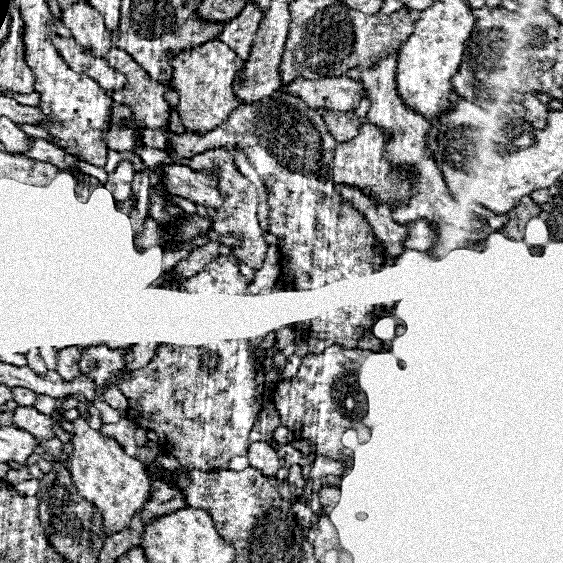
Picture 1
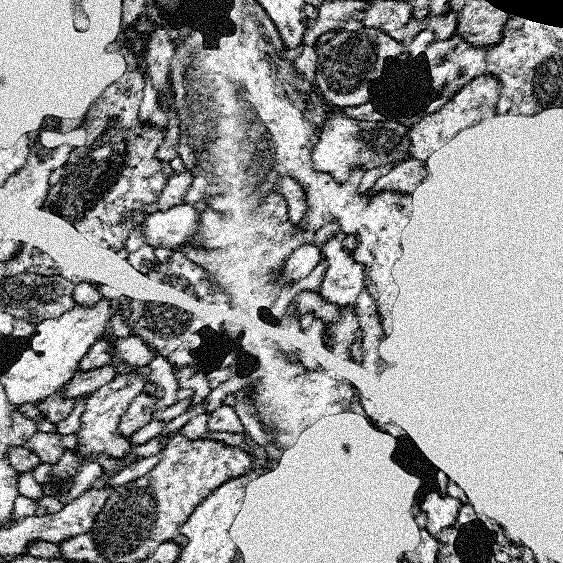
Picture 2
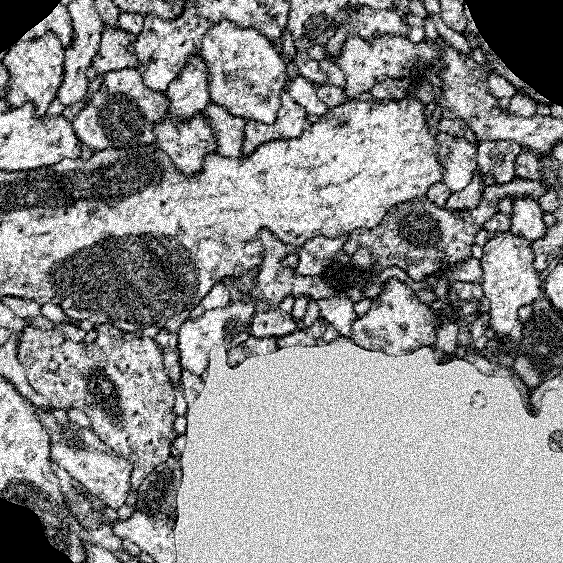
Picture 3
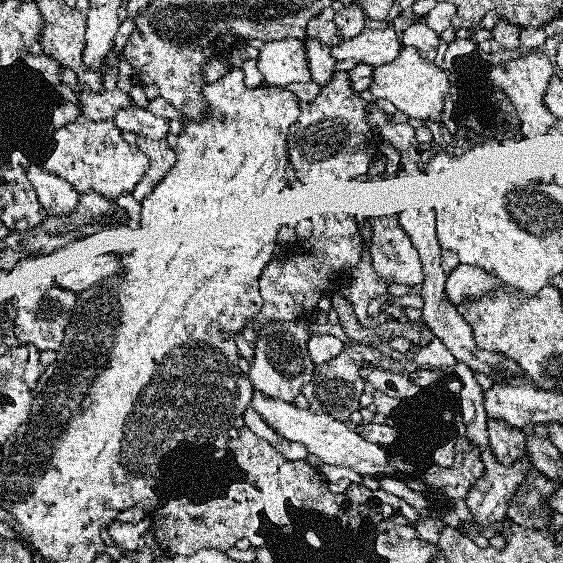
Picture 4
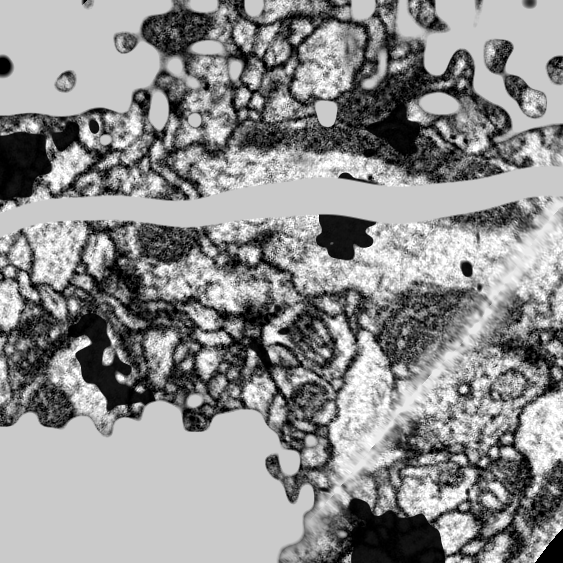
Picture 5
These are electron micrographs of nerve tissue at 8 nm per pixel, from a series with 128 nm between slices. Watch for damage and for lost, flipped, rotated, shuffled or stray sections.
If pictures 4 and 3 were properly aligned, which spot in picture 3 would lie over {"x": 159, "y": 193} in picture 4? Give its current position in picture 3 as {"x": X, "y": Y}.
{"x": 262, "y": 140}

